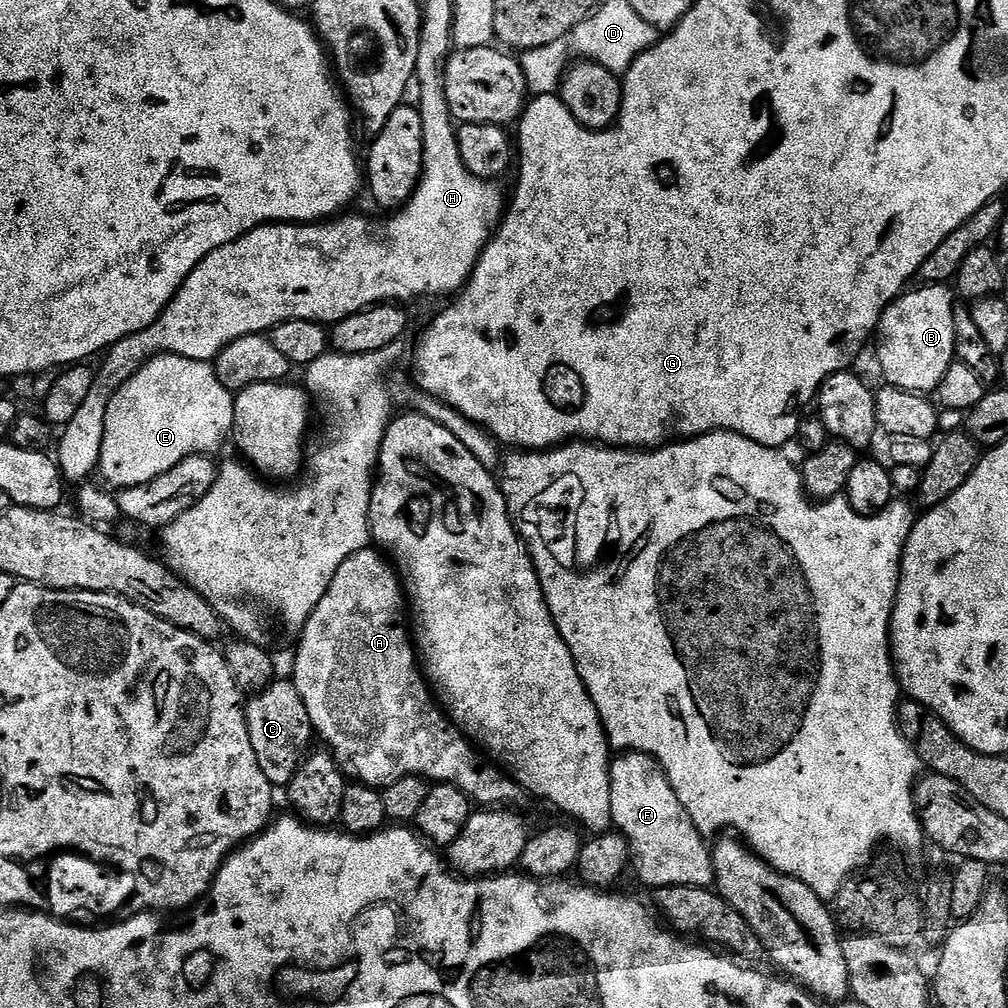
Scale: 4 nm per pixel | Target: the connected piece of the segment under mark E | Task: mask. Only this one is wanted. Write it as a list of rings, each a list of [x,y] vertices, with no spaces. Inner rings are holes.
[[[175,354],[154,356],[140,367],[130,382],[121,386],[114,398],[110,398],[100,451],[99,475],[104,475],[105,480],[119,490],[150,482],[188,456],[214,454],[231,435],[234,412],[235,395],[222,386],[215,367],[209,361],[182,358]]]

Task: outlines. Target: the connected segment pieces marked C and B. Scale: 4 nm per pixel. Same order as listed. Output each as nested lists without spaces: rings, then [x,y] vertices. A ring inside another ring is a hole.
[[[277,678],[269,688],[255,693],[247,701],[246,715],[250,746],[254,746],[254,754],[258,758],[258,766],[262,766],[262,774],[266,774],[273,786],[287,786],[313,747],[314,729],[306,710],[306,702],[302,702],[302,694],[298,694],[291,679]]]
[[[924,284],[911,292],[905,291],[896,297],[880,315],[878,340],[880,345],[876,348],[876,356],[880,359],[880,368],[889,385],[901,388],[907,392],[921,394],[935,393],[942,382],[942,374],[956,360],[956,347],[954,346],[954,292],[948,284]]]

